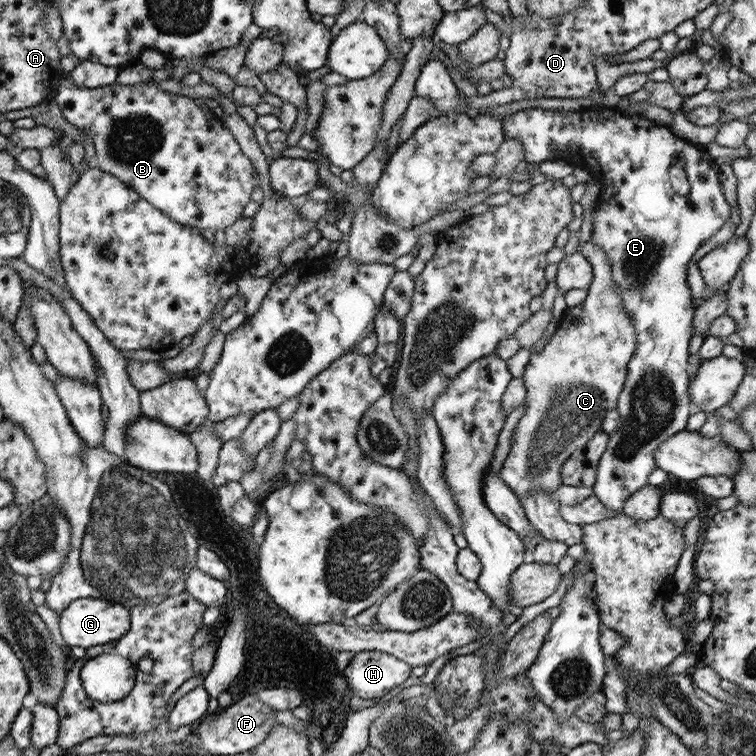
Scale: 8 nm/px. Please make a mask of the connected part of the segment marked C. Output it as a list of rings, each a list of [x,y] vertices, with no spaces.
[[[591,236],[577,250],[589,262],[593,279],[586,290],[585,299],[579,305],[564,309],[555,332],[549,336],[545,346],[535,353],[530,353],[521,376],[525,383],[523,402],[527,408],[513,428],[508,454],[498,472],[499,478],[517,495],[519,502],[531,491],[549,489],[555,492],[561,485],[560,468],[563,461],[600,430],[605,412],[615,409],[619,391],[623,388],[627,376],[626,366],[636,345],[635,330],[631,326],[631,318],[621,306],[619,294],[615,292],[605,252],[601,252],[599,246],[593,244]]]

